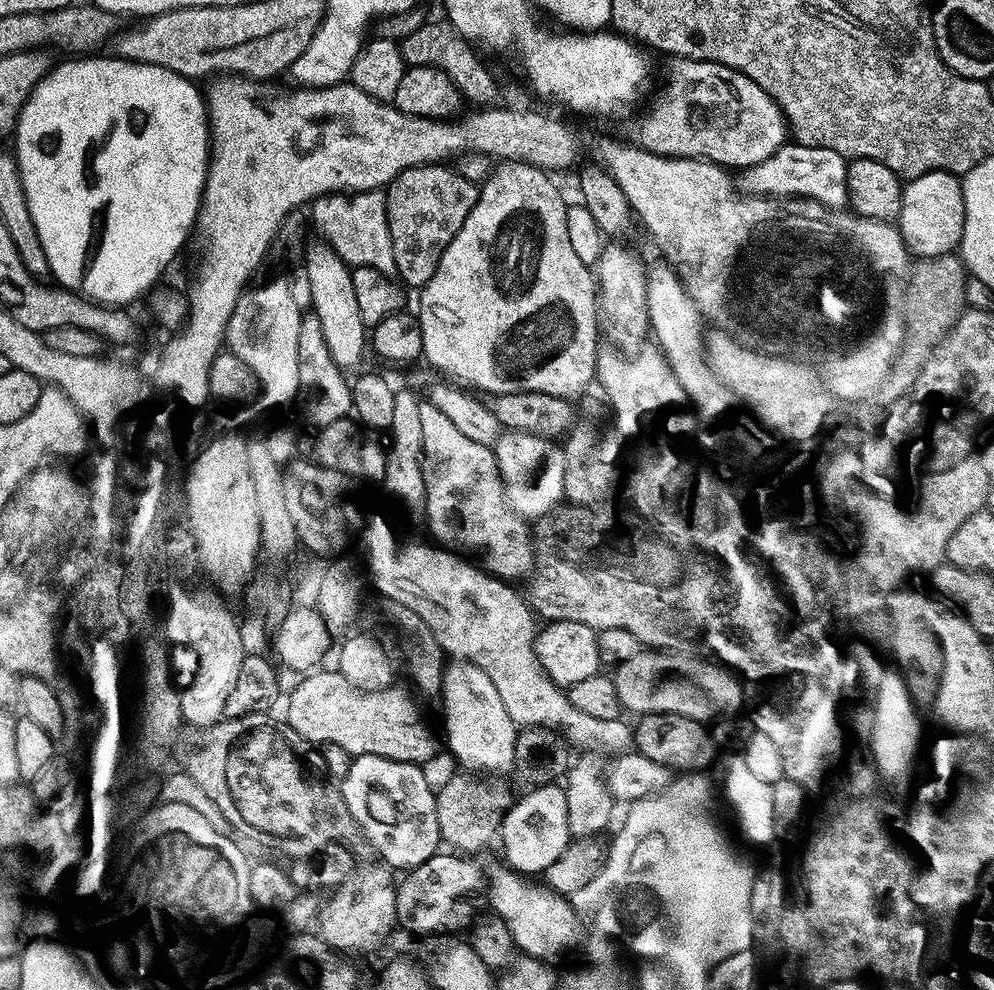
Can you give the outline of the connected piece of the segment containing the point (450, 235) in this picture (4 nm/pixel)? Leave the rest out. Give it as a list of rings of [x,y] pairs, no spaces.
[[[444,162],[419,164],[402,170],[402,174],[392,179],[392,183],[386,188],[386,218],[394,250],[395,275],[401,285],[419,290],[426,282],[430,282],[430,278],[434,278],[434,270],[438,270],[446,246],[450,246],[450,242],[454,242],[454,234],[462,230],[462,222],[466,222],[470,210],[474,210],[478,197],[480,197],[478,184],[464,178],[462,174],[456,172],[455,167]]]

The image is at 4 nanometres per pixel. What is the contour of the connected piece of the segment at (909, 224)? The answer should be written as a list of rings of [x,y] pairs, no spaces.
[[[930,170],[904,184],[898,217],[900,237],[916,258],[946,256],[960,247],[964,233],[964,185],[961,177],[946,170]]]

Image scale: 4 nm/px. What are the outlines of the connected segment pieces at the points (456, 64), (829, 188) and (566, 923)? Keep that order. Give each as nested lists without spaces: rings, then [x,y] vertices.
[[[443,19],[440,20],[414,29],[405,40],[401,39],[399,41],[405,65],[413,68],[430,66],[431,68],[442,70],[454,82],[454,86],[458,86],[460,95],[467,100],[469,105],[495,105],[499,101],[496,99],[500,96],[500,88],[496,85],[495,78],[488,73],[487,66],[480,61],[479,54],[481,55],[481,53],[468,43],[466,37],[458,34],[455,26],[445,22]]]
[[[795,142],[783,144],[766,162],[743,169],[738,184],[745,193],[762,197],[793,197],[816,200],[828,208],[843,209],[848,203],[848,164],[834,150],[818,146],[802,146]]]
[[[516,870],[500,872],[490,882],[490,904],[495,915],[504,920],[519,951],[526,956],[556,962],[559,956],[572,952],[586,932],[576,908],[567,896],[559,896],[543,883],[531,884]]]

